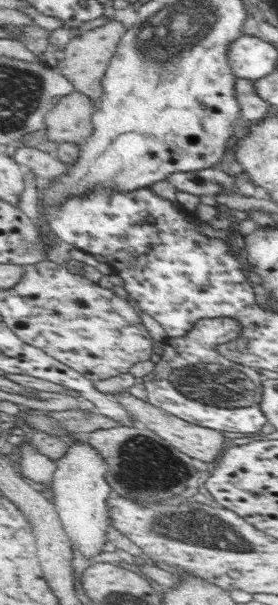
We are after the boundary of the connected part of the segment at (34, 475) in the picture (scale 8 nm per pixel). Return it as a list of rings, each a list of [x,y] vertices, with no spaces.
[[[27,437],[25,438],[24,446],[22,446],[22,456],[20,462],[22,469],[20,474],[35,482],[50,486],[51,480],[53,479],[53,472],[57,465],[55,461],[44,454],[40,454],[30,444]]]

